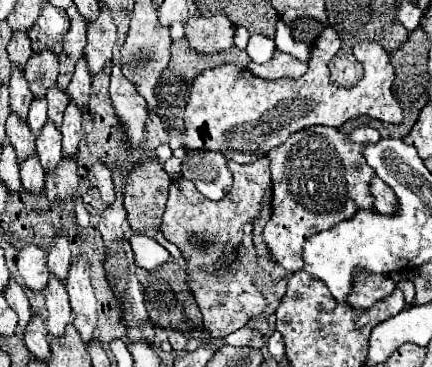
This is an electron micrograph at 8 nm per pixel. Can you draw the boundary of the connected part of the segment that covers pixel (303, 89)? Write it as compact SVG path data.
M325 26L311 46L307 72L297 80L263 80L235 64L223 64L201 72L191 84L191 96L183 114L183 148L217 150L227 160L247 164L263 158L271 148L283 144L291 132L313 124L339 128L355 116L399 124L403 120L403 110L391 92L395 70L385 48L377 42L359 42L353 46L357 62L363 64L363 78L353 88L339 88L329 78L327 64L339 48L339 34L331 26Z

